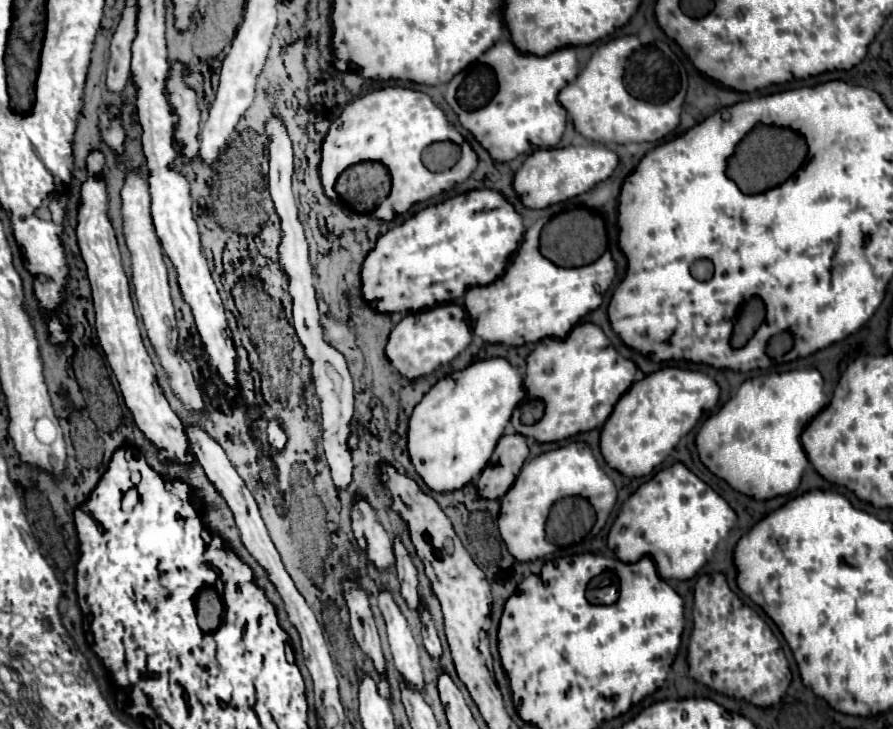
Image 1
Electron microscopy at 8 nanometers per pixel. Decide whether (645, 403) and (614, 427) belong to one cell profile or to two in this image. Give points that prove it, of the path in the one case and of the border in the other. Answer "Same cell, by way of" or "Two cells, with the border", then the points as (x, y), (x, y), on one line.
Same cell, by way of (630, 422)

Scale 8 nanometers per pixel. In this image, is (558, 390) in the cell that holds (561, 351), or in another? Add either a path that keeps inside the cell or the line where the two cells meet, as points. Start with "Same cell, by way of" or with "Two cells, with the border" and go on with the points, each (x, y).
Same cell, by way of (559, 360)

